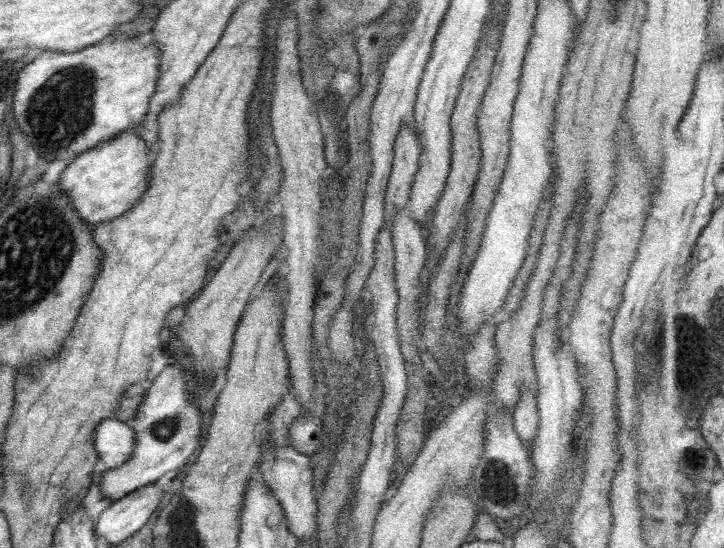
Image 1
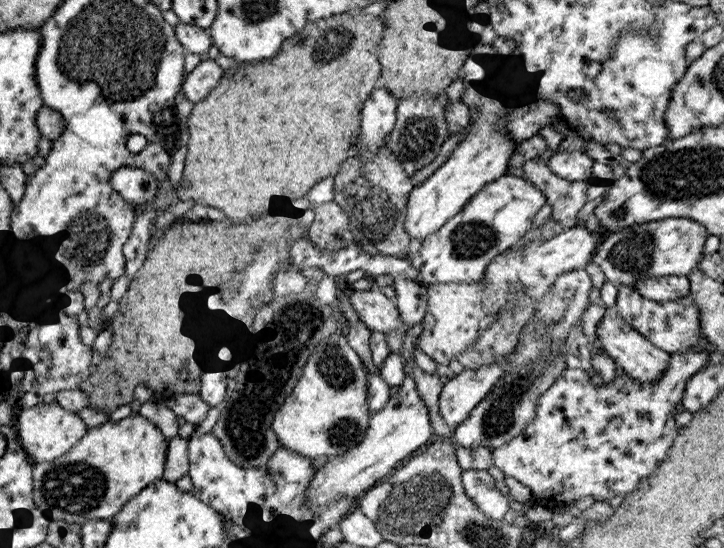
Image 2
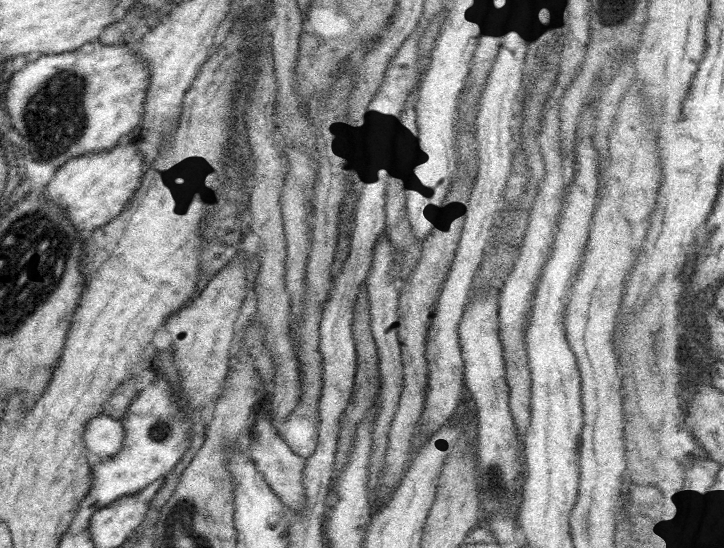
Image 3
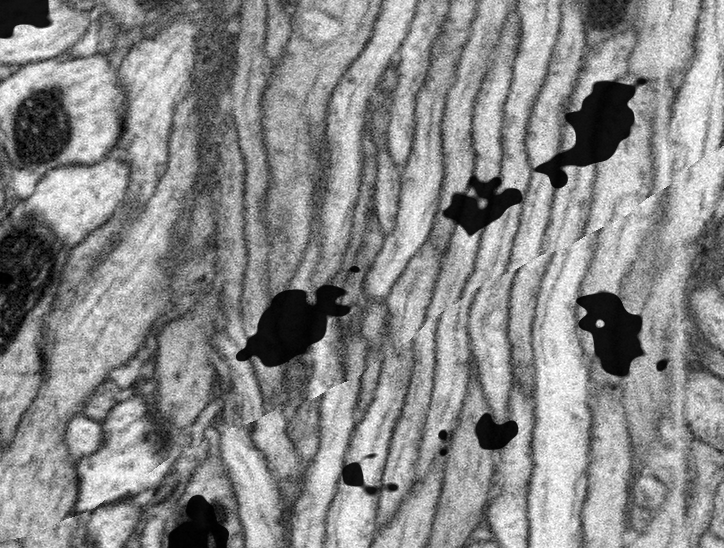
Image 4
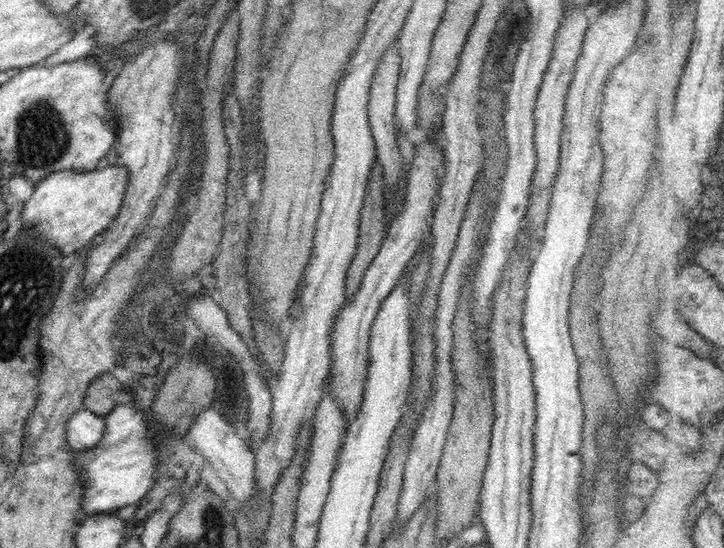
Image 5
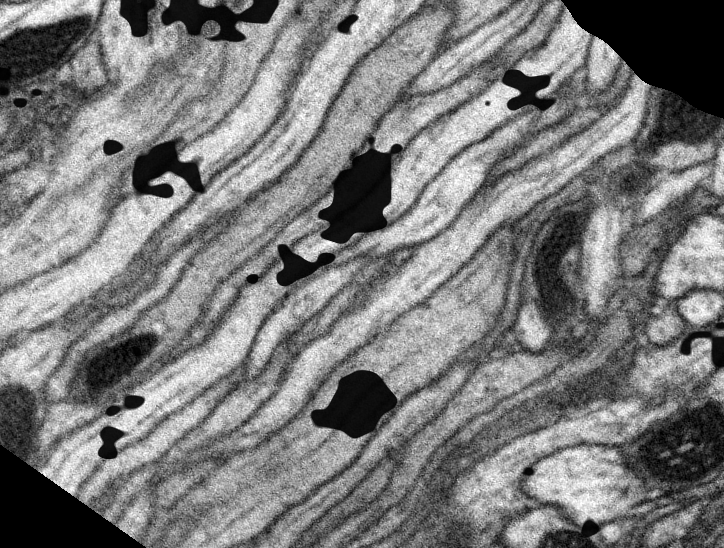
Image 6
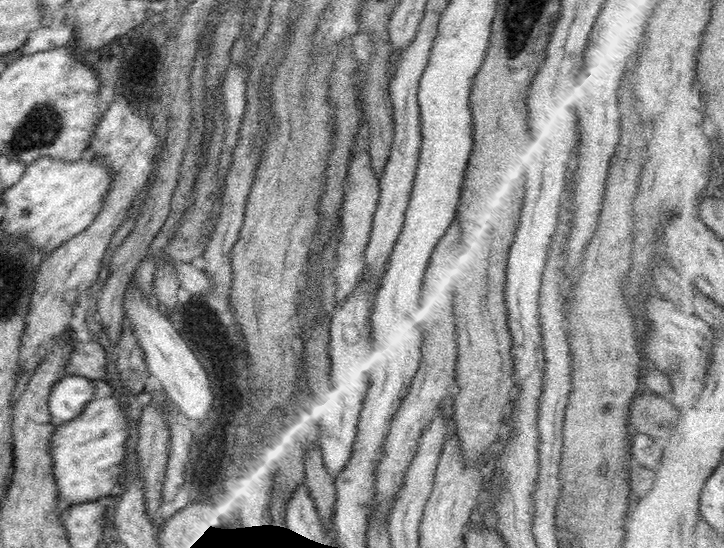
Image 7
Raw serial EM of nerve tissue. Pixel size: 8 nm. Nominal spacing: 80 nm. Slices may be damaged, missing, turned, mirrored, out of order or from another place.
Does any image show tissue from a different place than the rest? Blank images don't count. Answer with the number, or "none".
2

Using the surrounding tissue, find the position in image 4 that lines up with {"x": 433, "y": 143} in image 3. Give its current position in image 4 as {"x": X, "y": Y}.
{"x": 424, "y": 148}

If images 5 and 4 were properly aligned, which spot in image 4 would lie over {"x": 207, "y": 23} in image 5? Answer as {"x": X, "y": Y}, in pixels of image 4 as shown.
{"x": 206, "y": 29}

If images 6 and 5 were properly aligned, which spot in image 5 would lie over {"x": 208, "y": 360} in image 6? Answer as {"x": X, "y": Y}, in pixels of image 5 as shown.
{"x": 437, "y": 89}

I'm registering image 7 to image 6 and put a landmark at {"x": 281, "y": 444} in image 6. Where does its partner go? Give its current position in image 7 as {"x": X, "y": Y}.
{"x": 341, "y": 44}

